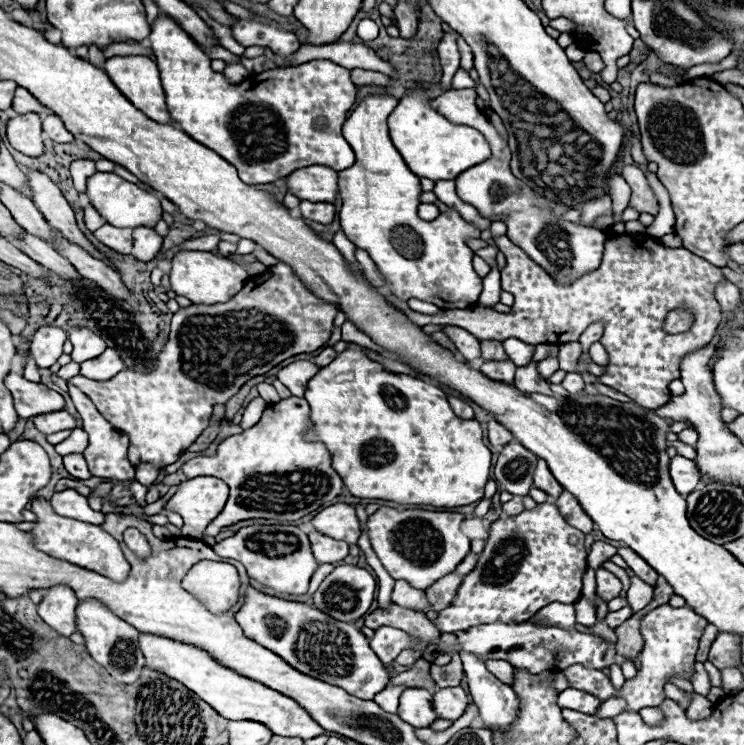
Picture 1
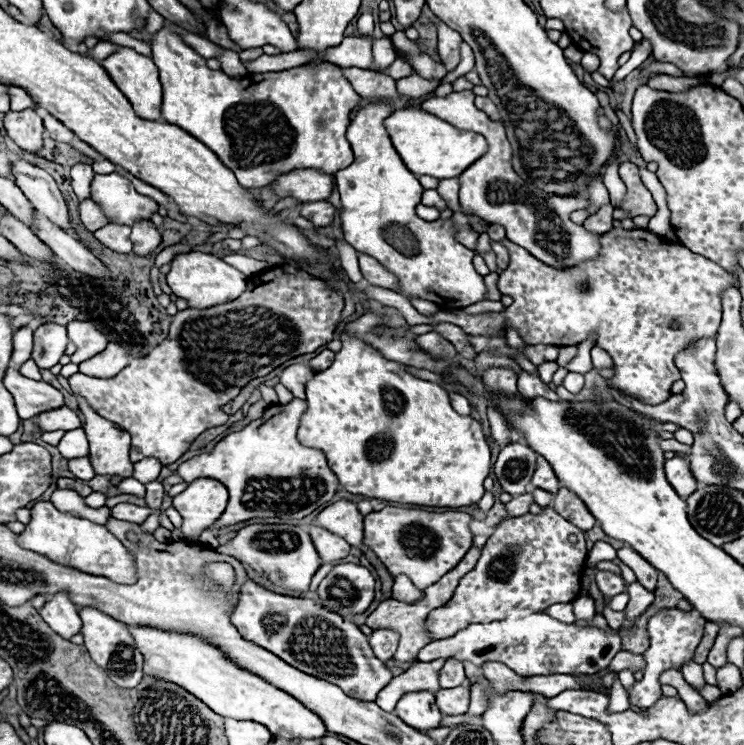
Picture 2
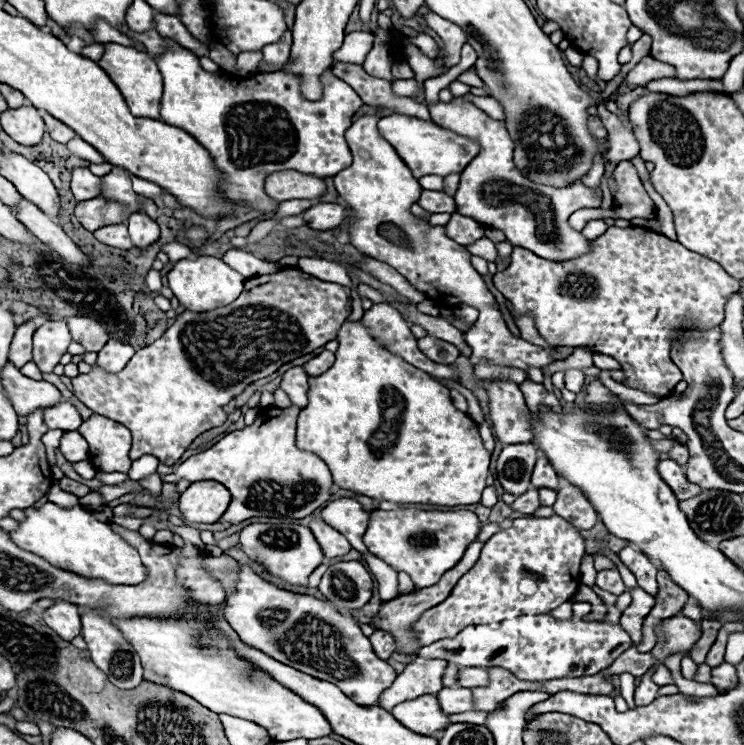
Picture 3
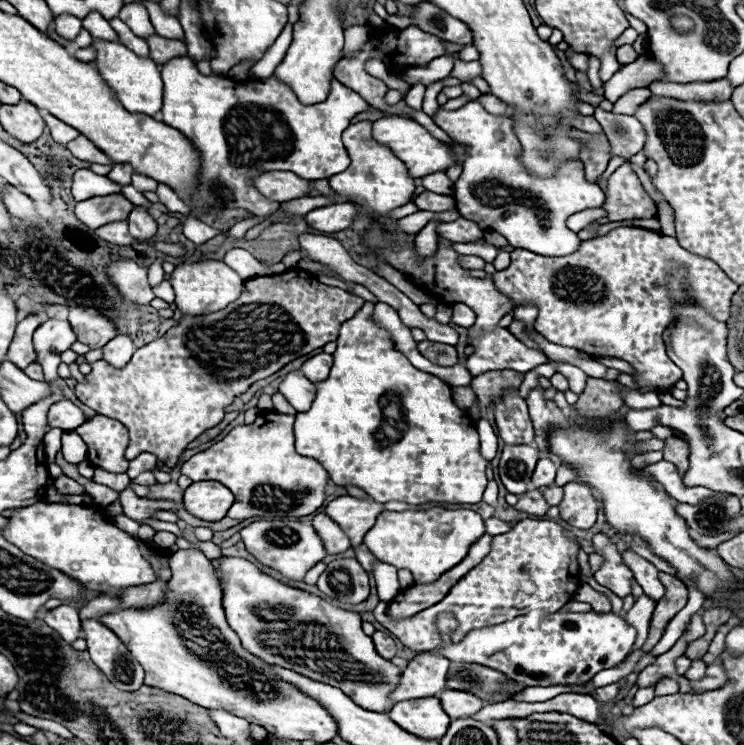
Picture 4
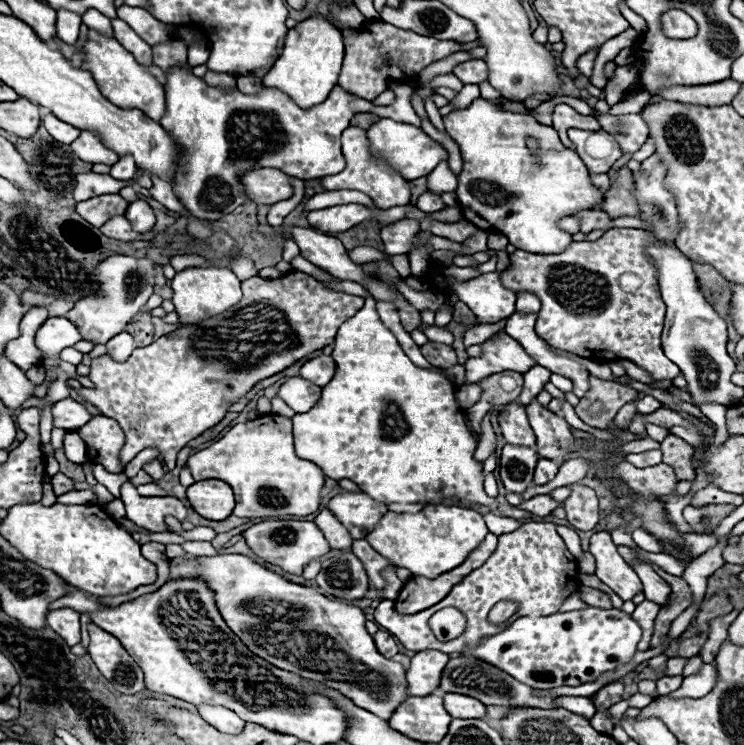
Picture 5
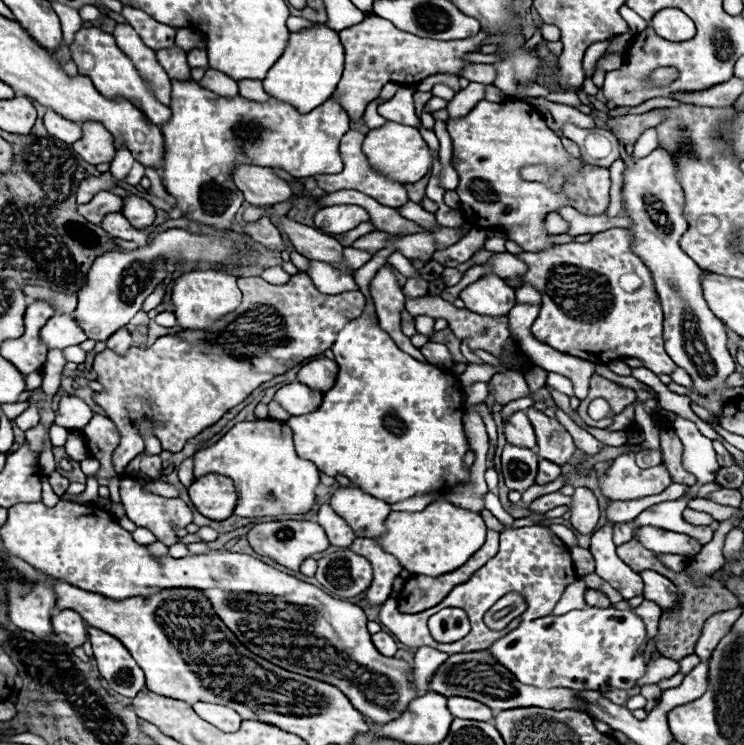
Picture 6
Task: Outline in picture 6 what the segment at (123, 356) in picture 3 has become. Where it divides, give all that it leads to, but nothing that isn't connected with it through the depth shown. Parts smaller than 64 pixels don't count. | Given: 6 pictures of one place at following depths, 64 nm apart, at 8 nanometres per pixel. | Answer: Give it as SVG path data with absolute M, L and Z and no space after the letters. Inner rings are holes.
M120 328L108 338L106 344L110 350L116 350L116 354L124 354L124 350L128 350L132 346L132 336L126 328Z

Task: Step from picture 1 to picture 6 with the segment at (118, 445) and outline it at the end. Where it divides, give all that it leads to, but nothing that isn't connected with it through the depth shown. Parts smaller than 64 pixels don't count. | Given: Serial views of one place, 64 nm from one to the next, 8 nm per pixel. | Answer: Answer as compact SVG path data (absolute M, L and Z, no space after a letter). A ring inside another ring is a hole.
M94 414L94 418L84 426L82 434L86 438L90 456L102 462L94 480L100 486L106 486L110 478L118 476L112 466L112 450L120 444L120 434L118 434L116 426L112 424L112 420L106 416L100 416L100 414Z

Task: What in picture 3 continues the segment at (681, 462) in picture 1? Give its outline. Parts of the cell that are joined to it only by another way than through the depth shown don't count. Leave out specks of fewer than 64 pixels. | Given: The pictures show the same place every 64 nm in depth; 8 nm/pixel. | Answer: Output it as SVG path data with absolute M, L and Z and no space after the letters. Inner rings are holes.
M660 460L658 462L658 474L662 476L662 480L670 486L670 490L676 494L678 500L686 500L686 498L694 498L702 492L700 486L690 484L686 480L684 468L672 460Z

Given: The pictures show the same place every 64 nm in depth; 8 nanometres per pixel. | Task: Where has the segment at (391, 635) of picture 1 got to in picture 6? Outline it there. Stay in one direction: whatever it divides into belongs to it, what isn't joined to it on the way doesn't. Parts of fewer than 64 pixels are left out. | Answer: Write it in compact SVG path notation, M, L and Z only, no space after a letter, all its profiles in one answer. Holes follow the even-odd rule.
M388 632L372 634L372 642L374 642L374 646L380 650L380 654L384 654L384 656L394 656L394 652L398 650L398 648L396 648L396 640L394 640Z

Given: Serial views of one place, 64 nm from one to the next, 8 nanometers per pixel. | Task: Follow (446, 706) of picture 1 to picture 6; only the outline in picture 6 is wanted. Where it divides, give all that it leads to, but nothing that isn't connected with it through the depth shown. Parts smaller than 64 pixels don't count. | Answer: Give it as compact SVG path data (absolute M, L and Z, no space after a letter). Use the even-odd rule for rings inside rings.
M450 696L448 698L448 708L454 714L454 718L462 720L478 720L478 722L490 722L494 718L492 708L484 706L478 700L464 698L464 696Z

